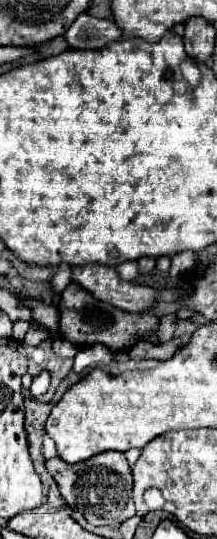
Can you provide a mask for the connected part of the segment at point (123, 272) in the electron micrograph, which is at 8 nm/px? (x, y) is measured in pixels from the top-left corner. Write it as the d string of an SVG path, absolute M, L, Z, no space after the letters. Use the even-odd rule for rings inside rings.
M133 260L115 266L115 270L119 272L121 280L135 280L137 278L137 262L133 262Z

